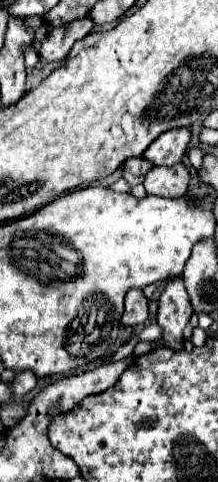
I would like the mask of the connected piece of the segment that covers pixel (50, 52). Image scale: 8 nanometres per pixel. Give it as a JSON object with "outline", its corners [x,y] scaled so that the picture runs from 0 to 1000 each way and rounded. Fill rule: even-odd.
{"outline":[[[344,39],[289,56],[234,56],[234,52],[188,52],[161,68],[151,98],[179,110],[188,127],[206,131],[261,131],[289,127],[335,98],[344,85],[381,81],[390,73],[417,68],[436,48],[417,39]]]}

